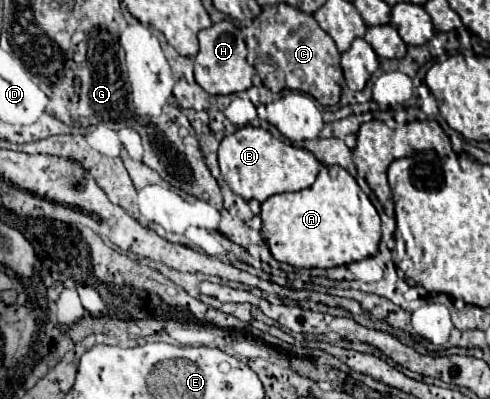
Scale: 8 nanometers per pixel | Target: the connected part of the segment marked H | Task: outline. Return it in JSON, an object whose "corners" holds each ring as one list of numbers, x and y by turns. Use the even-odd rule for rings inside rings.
{"corners":[[219,21,199,31,199,53,195,57,195,81,211,95,233,95,247,91,253,83,255,69,245,61,247,47,241,29,231,21]]}

